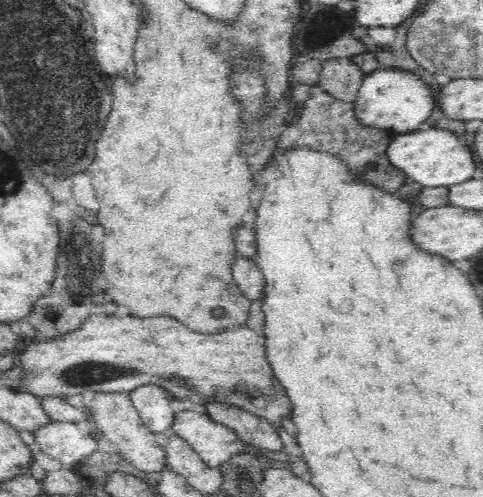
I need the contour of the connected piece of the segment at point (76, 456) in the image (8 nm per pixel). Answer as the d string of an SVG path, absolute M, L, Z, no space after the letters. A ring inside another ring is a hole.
M50 421L32 432L38 449L58 459L64 467L73 467L97 451L98 441L73 422Z

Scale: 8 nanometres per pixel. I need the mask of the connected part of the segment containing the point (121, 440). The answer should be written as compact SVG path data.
M99 391L94 394L90 407L93 421L98 428L95 430L104 435L111 443L115 444L119 453L143 473L159 472L167 466L166 452L163 446L155 440L156 434L151 432L142 422L137 409L132 403L129 392Z

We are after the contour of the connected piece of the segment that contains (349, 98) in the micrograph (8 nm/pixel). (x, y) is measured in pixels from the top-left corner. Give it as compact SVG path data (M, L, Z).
M353 58L330 59L323 63L316 85L339 101L352 103L365 76L366 73L354 64Z

